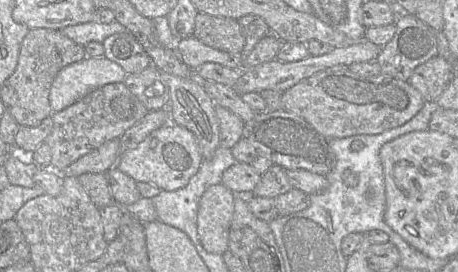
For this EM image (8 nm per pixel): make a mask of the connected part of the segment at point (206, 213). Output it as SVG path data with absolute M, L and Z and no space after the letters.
M222 183L203 193L198 206L197 232L204 249L222 255L228 250L229 229L234 212L234 193Z

